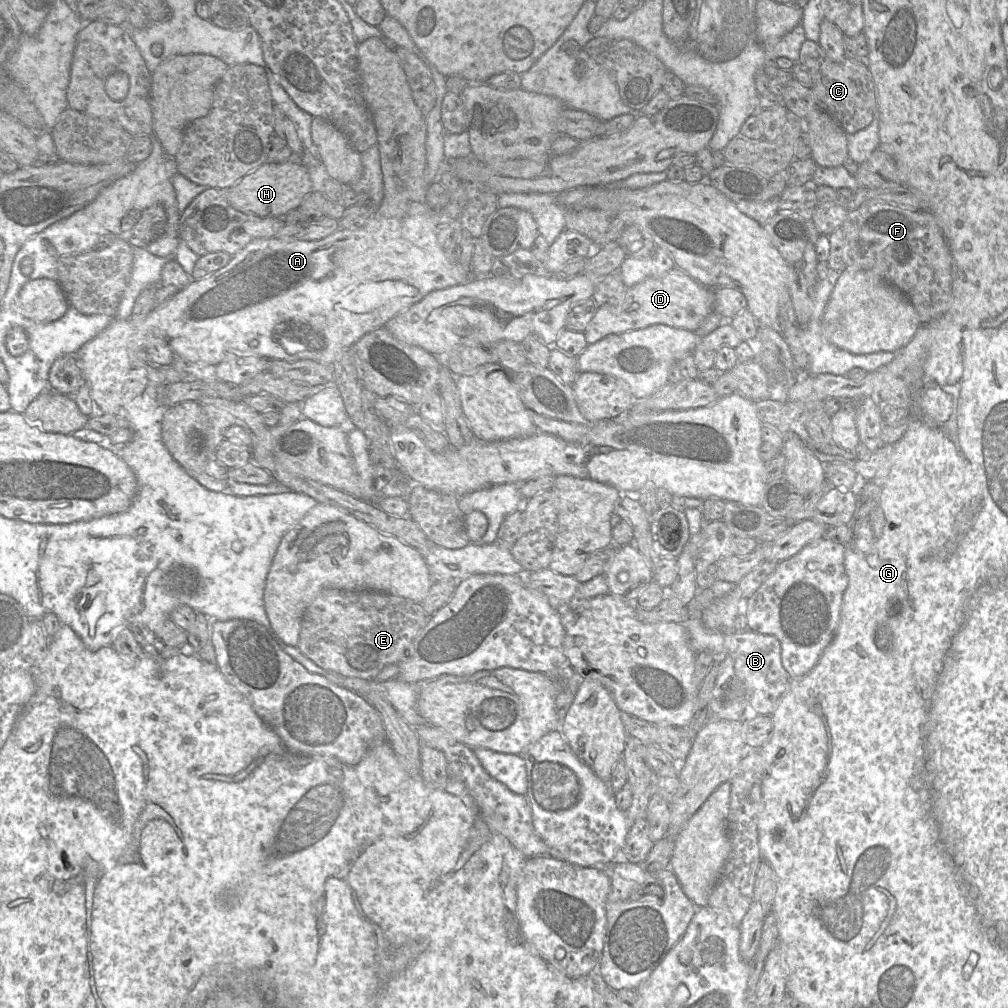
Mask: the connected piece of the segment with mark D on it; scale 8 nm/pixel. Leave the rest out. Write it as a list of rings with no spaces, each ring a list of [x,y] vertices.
[[[675,266],[661,276],[648,277],[628,287],[619,307],[599,306],[584,334],[587,343],[593,344],[610,334],[642,329],[654,324],[695,332],[712,311],[713,289],[700,284]]]

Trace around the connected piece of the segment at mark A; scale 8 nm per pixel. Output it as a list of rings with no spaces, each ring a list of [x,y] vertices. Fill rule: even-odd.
[[[370,37],[357,47],[358,67],[360,73],[361,90],[366,105],[372,115],[377,132],[377,146],[380,151],[381,169],[384,183],[384,196],[381,203],[374,210],[368,222],[359,229],[338,229],[335,233],[316,241],[306,240],[280,240],[277,238],[257,238],[248,243],[241,251],[232,256],[229,263],[223,268],[213,272],[209,276],[191,280],[173,298],[164,304],[155,307],[141,324],[132,324],[128,320],[115,319],[106,329],[95,338],[83,345],[75,354],[78,364],[82,370],[85,382],[89,385],[91,396],[96,406],[96,412],[103,414],[122,413],[122,388],[132,366],[130,363],[130,352],[145,350],[147,341],[152,337],[162,338],[168,342],[174,355],[180,357],[190,365],[213,365],[217,366],[225,358],[236,355],[259,356],[269,360],[279,359],[286,361],[297,361],[301,359],[312,359],[322,364],[332,365],[343,353],[344,350],[353,346],[361,337],[376,328],[384,327],[394,316],[423,299],[429,293],[465,283],[471,279],[471,269],[459,264],[452,255],[448,255],[440,246],[437,239],[437,226],[428,214],[426,204],[426,191],[430,184],[425,181],[426,166],[426,122],[417,107],[407,76],[403,70],[400,59],[395,49],[389,48],[379,37]],[[307,349],[311,354],[295,354]]]

